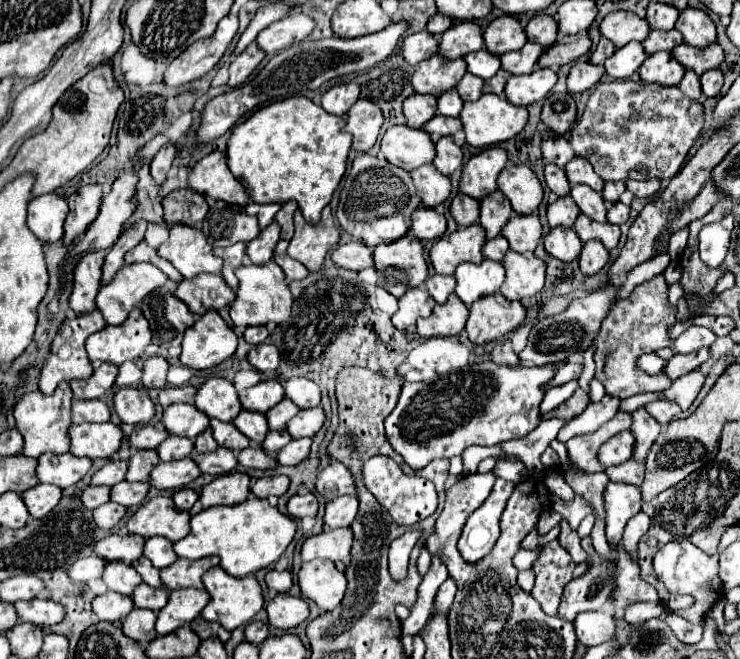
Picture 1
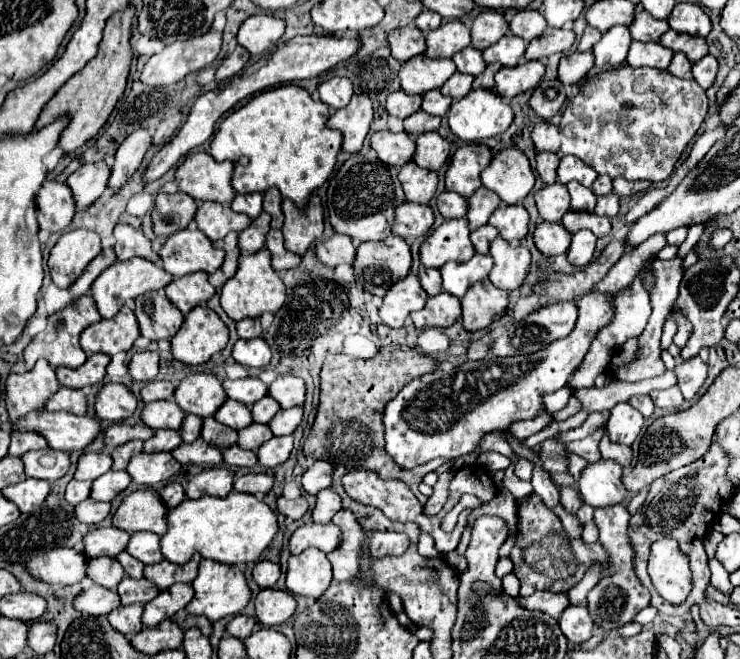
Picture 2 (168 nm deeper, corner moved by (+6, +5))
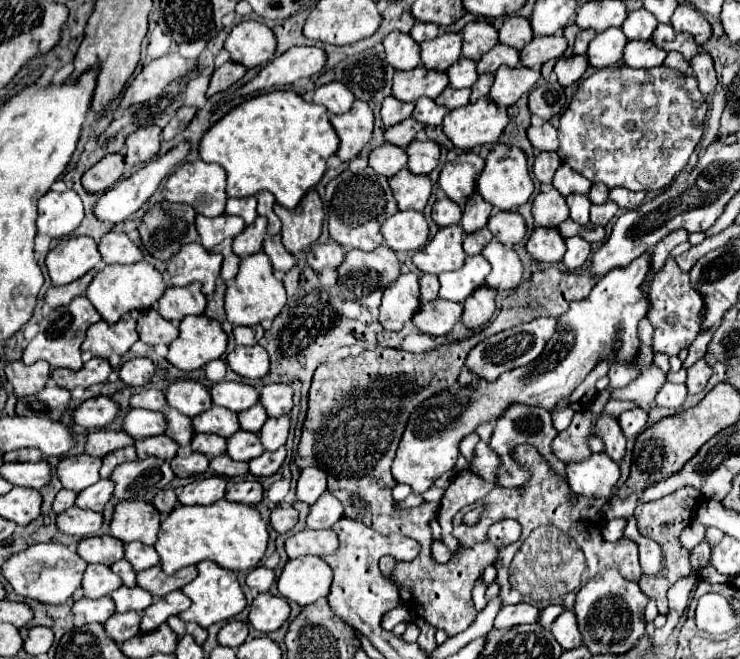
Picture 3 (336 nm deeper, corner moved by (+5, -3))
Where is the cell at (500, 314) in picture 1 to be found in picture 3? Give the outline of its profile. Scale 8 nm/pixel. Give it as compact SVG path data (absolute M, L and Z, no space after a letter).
M483 285L475 293L471 293L463 303L463 325L467 329L479 329L487 325L495 313L495 297L497 291L489 289L489 285Z

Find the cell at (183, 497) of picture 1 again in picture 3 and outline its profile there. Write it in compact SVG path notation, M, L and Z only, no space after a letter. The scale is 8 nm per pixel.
M163 489L161 493L155 495L153 505L155 505L155 509L157 509L161 515L169 515L169 513L175 509L175 505L177 505L177 495L175 495L175 491L173 491L173 489Z

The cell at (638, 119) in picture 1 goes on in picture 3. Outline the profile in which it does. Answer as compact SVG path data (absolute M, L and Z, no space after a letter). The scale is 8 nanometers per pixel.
M615 65L615 67L609 67L609 69L601 69L601 71L595 71L591 77L583 79L569 103L569 107L561 113L559 117L559 157L563 163L567 163L569 167L577 169L577 173L581 173L583 177L587 177L589 181L593 183L605 183L609 189L611 187L625 187L629 191L663 191L665 187L669 187L673 183L673 179L677 177L677 173L681 173L681 169L687 165L693 149L697 147L701 135L703 135L703 119L705 119L705 113L707 113L707 103L705 103L705 97L703 93L699 91L697 87L697 79L693 75L685 75L685 73L679 73L675 69L669 69L665 65L661 67L653 67L653 69L631 69L627 65Z

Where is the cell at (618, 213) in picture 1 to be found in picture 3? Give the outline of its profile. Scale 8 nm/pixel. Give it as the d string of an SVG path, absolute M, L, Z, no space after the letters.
M607 201L603 205L593 205L593 209L591 209L591 223L595 223L595 225L607 225L615 217L617 209L619 207L613 201Z

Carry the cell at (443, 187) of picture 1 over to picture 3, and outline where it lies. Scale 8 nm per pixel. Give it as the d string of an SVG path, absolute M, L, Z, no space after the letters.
M401 169L397 175L393 175L389 179L389 185L393 187L393 195L399 209L413 209L413 211L425 209L433 189L429 175L413 175L409 173L409 169Z

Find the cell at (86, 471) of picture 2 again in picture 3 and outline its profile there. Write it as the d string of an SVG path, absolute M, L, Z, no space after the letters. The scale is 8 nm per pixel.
M83 453L83 455L65 457L57 465L57 475L65 489L79 493L101 479L99 469L101 469L101 459Z

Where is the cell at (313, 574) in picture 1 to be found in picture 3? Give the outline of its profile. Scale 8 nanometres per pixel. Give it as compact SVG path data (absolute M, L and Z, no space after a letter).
M305 555L287 561L283 573L277 579L277 587L285 599L305 607L317 601L319 597L329 595L331 579L333 573L321 557Z

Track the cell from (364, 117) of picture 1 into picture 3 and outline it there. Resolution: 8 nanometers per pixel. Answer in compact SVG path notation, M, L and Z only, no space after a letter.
M355 101L351 111L343 115L331 115L331 125L339 135L341 143L337 157L341 161L351 161L361 153L361 149L371 141L373 135L373 111L365 101Z

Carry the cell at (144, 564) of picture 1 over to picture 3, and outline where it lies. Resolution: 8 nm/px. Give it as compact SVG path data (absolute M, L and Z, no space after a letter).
M121 559L121 561L117 561L115 565L111 565L111 569L123 579L123 585L125 585L125 587L135 587L135 585L137 585L137 581L135 581L137 573L135 573L133 567L129 565L129 561Z

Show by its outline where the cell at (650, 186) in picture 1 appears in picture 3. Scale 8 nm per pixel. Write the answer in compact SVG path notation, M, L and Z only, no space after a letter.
M617 187L617 189L611 189L609 191L609 199L613 201L613 203L617 203L619 207L623 207L623 209L635 209L635 207L639 207L641 203L643 203L643 199L645 199L645 193L633 193L633 191L629 191L629 189L621 189L621 187Z

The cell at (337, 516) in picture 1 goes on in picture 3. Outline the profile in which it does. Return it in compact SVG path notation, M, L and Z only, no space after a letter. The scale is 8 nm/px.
M325 491L325 495L315 505L311 505L311 511L307 515L307 527L329 529L341 517L343 517L343 505L331 493Z

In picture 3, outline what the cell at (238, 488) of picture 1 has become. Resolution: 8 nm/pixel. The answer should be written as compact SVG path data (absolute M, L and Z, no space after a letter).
M209 475L201 481L185 485L183 491L179 493L179 501L183 505L209 505L223 499L225 491L227 491L227 479Z

